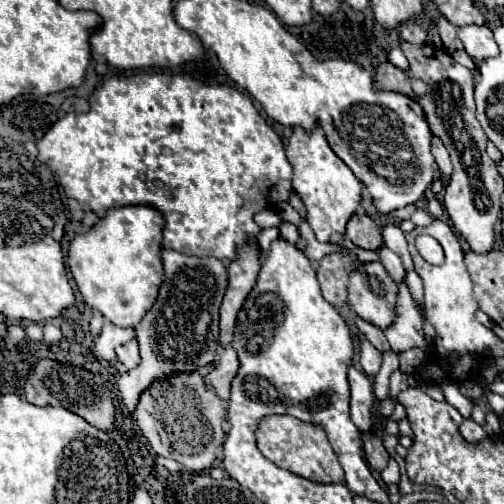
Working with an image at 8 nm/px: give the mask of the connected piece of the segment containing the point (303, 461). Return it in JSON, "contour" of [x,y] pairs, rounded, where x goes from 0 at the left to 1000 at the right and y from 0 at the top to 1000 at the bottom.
{"contour":[[[532,823],[512,839],[508,879],[516,899],[556,931],[623,958],[683,958],[683,935],[667,911],[667,899],[659,895],[643,851],[627,839],[591,835],[575,823]]]}

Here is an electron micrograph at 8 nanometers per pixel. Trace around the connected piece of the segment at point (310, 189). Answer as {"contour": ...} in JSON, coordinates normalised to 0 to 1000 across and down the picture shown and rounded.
{"contour":[[[587,252],[567,288],[567,312],[583,335],[579,371],[611,415],[607,438],[615,442],[627,474],[635,482],[655,482],[655,470],[663,462],[683,466],[690,435],[706,423],[714,407],[714,355],[694,339],[694,331],[679,315],[663,308],[635,252],[627,252],[619,264]]]}

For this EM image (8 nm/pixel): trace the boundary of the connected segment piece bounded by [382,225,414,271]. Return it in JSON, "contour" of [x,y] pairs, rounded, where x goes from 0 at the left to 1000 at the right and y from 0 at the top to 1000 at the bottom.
{"contour":[[[766,446],[758,454],[758,470],[762,470],[762,486],[774,490],[782,502],[790,502],[802,518],[802,530],[806,538],[817,538],[817,510],[810,502],[810,486],[806,486],[806,474],[802,474],[802,462],[786,450],[786,446]]]}

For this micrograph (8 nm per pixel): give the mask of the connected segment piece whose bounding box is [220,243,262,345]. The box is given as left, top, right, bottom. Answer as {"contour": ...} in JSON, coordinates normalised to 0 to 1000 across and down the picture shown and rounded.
{"contour":[[[508,482],[484,486],[476,494],[476,506],[468,518],[452,530],[452,577],[444,585],[440,609],[437,609],[437,681],[456,685],[460,661],[468,645],[468,625],[508,565],[508,546],[520,526],[520,502]]]}

